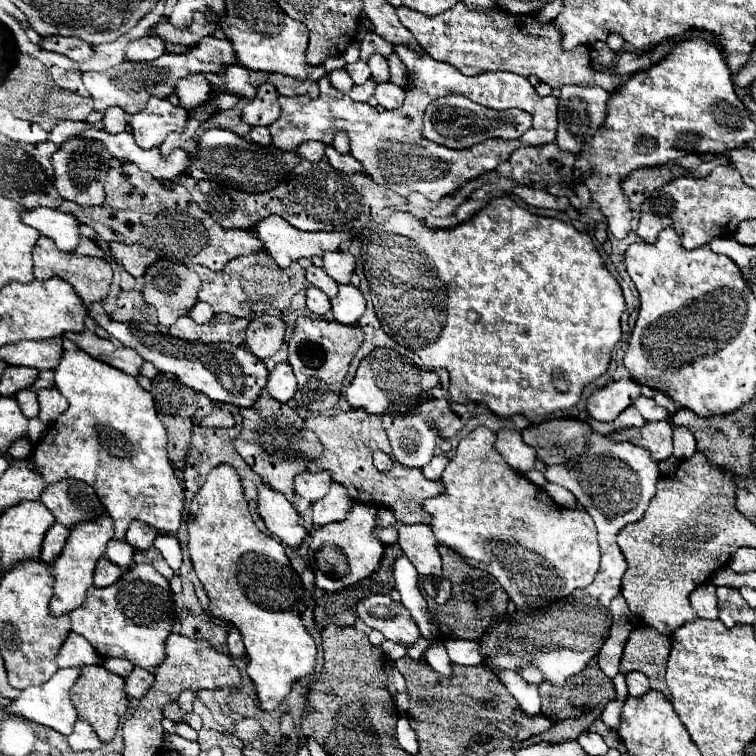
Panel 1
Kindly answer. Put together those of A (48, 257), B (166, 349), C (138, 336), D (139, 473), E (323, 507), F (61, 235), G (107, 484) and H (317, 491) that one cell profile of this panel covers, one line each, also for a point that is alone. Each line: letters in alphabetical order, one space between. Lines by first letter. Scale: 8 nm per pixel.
A
B C
D G
E
F
H

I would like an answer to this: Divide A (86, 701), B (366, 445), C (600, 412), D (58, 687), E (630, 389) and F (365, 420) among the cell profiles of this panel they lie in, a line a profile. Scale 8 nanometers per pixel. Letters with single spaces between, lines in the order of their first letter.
A
B F
C E
D

